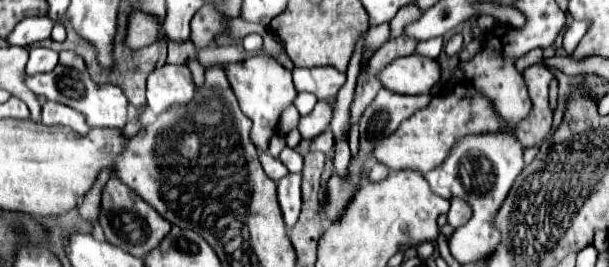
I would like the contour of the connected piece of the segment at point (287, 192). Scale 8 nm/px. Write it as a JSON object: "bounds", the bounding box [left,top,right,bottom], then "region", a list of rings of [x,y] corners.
{"bounds":[277,173,301,229],"region":[[[289,173],[287,177],[283,177],[277,183],[277,193],[285,225],[287,229],[291,229],[297,223],[301,211],[301,175]]]}

